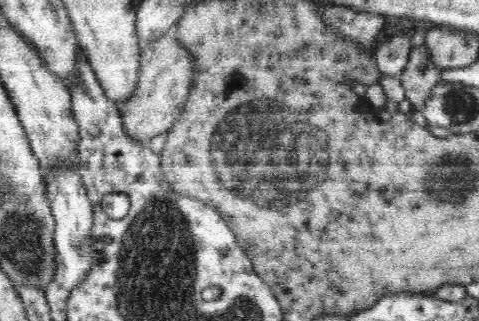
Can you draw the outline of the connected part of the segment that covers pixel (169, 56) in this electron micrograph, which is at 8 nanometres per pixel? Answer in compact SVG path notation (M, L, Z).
M173 34L159 36L140 49L140 68L134 94L120 108L123 129L139 143L148 144L154 136L168 131L186 106L193 77L193 57Z

